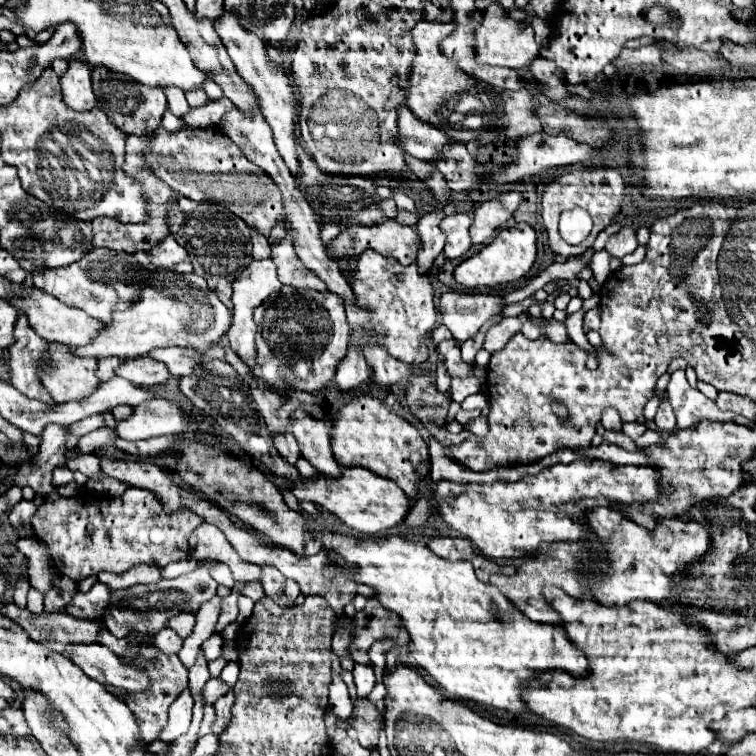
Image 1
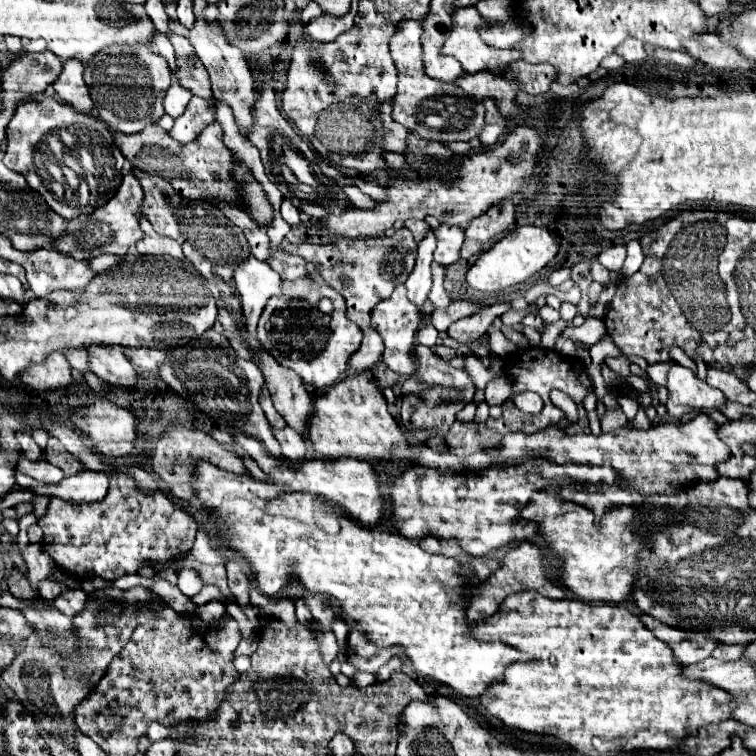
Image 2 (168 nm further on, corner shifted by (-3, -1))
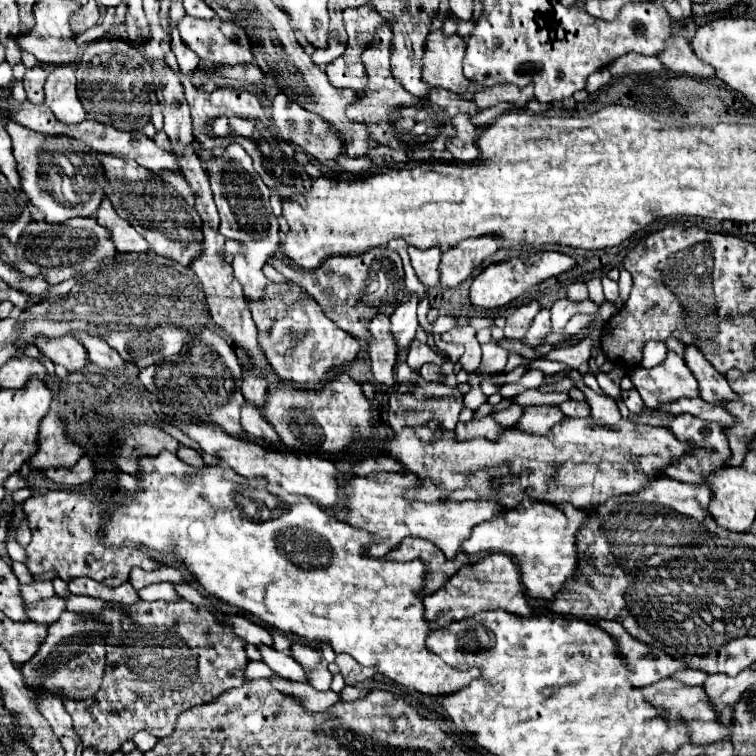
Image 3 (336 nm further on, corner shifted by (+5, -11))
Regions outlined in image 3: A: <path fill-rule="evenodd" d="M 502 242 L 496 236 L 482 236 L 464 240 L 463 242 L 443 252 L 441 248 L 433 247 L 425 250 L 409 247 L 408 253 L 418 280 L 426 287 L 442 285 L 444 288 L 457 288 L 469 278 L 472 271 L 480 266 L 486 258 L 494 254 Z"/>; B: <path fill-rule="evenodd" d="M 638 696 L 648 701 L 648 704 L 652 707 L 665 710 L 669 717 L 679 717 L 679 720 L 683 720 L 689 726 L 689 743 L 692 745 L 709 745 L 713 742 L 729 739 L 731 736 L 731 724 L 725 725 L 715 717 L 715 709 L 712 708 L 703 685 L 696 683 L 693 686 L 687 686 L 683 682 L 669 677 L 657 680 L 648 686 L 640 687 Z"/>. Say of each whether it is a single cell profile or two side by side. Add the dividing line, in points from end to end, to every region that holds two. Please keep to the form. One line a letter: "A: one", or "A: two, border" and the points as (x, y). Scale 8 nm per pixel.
A: two, border (443, 252), (438, 264), (439, 284)
B: one

